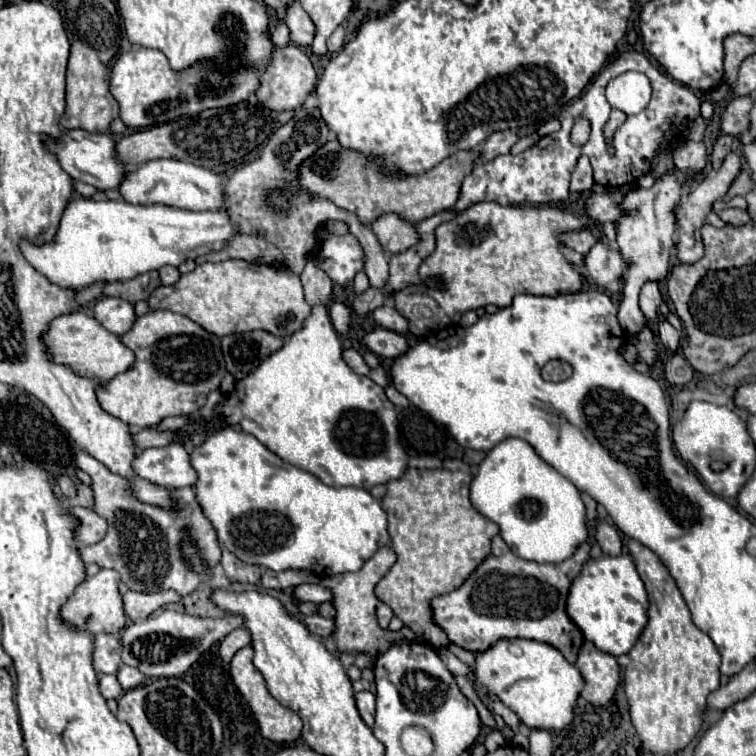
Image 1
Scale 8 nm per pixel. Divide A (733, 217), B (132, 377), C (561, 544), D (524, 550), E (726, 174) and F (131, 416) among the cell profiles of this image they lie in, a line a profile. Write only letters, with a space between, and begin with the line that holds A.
A
B F
C D
E

